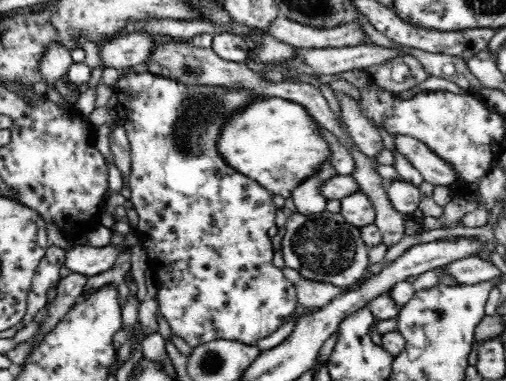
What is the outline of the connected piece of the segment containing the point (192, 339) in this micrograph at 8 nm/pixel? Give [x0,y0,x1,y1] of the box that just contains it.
[113,72,299,347]

